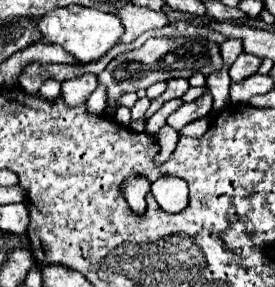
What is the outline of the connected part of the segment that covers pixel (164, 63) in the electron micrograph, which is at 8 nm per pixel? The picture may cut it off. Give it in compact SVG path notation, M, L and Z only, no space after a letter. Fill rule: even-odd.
M164 36L164 38L150 38L140 48L118 54L106 70L98 76L98 84L104 84L108 88L108 108L106 114L114 114L116 108L110 106L112 100L116 100L124 92L136 92L140 88L148 88L162 80L172 80L180 76L192 76L196 72L208 76L212 72L222 70L224 60L220 54L220 46L216 42L210 42L206 38L178 38L178 36Z

